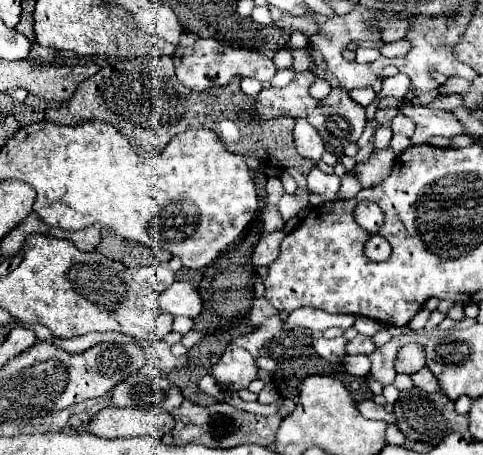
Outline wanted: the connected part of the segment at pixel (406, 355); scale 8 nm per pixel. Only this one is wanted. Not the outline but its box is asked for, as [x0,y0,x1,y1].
[396,344,426,374]

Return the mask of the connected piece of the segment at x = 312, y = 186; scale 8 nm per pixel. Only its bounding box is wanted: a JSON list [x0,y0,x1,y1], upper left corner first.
[308,168,340,202]

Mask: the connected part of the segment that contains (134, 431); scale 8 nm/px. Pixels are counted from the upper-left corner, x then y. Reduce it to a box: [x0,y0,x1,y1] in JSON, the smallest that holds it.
[82,408,176,438]

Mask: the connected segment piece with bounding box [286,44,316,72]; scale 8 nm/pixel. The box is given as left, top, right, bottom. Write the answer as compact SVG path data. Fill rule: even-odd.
M306 44L306 52L304 52L304 48L290 48L290 46L286 46L286 50L294 56L294 64L292 64L292 68L294 68L296 72L310 70L310 68L316 66L316 64L314 64L314 58L312 58L312 50L310 50L308 44Z

